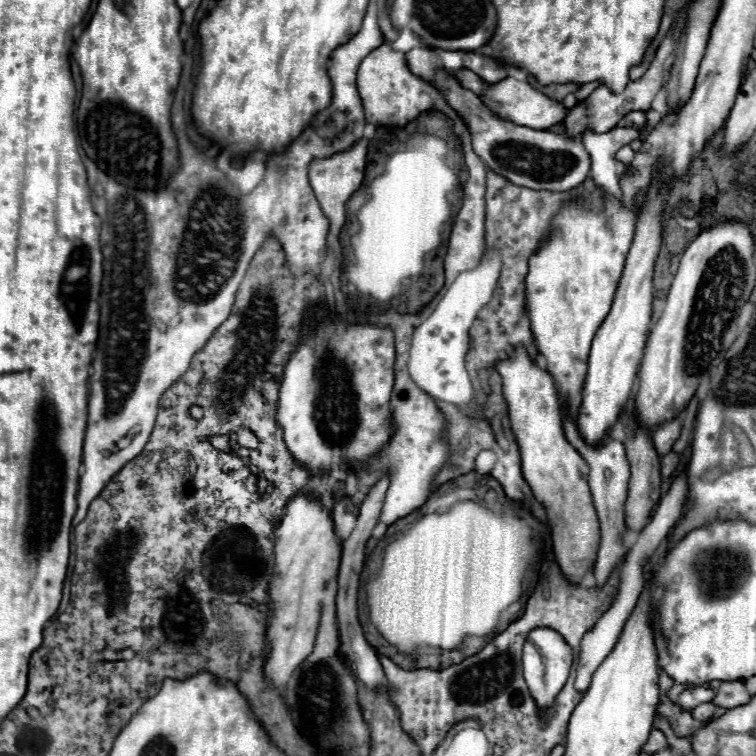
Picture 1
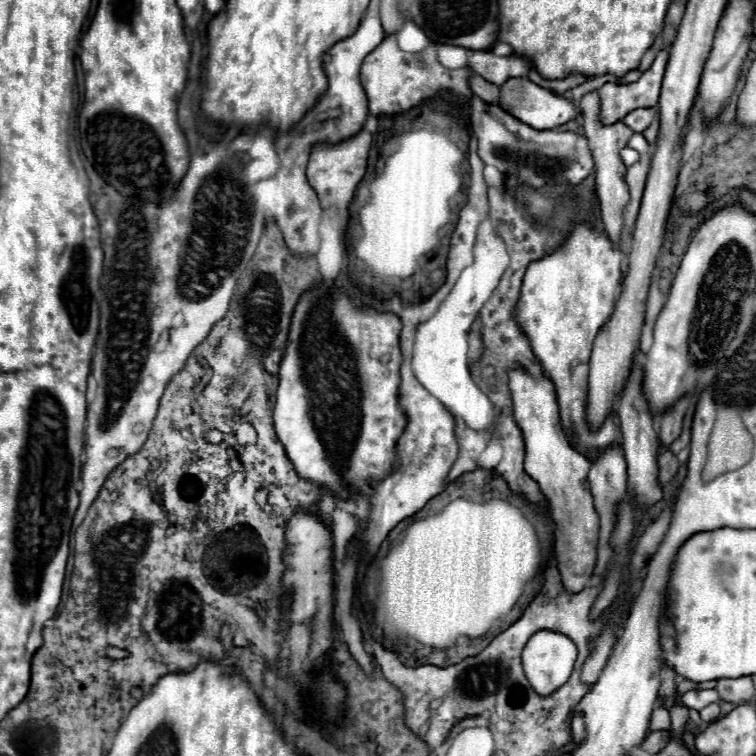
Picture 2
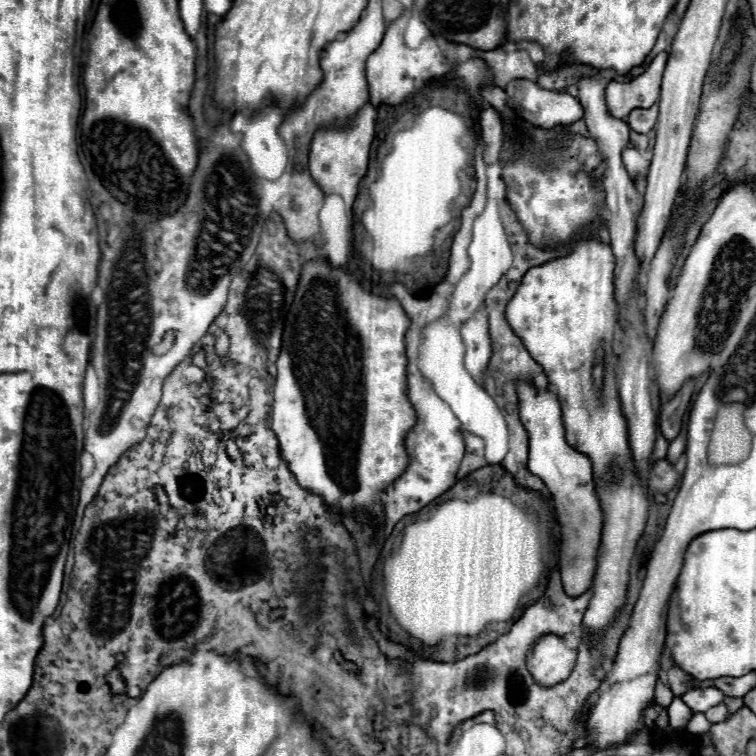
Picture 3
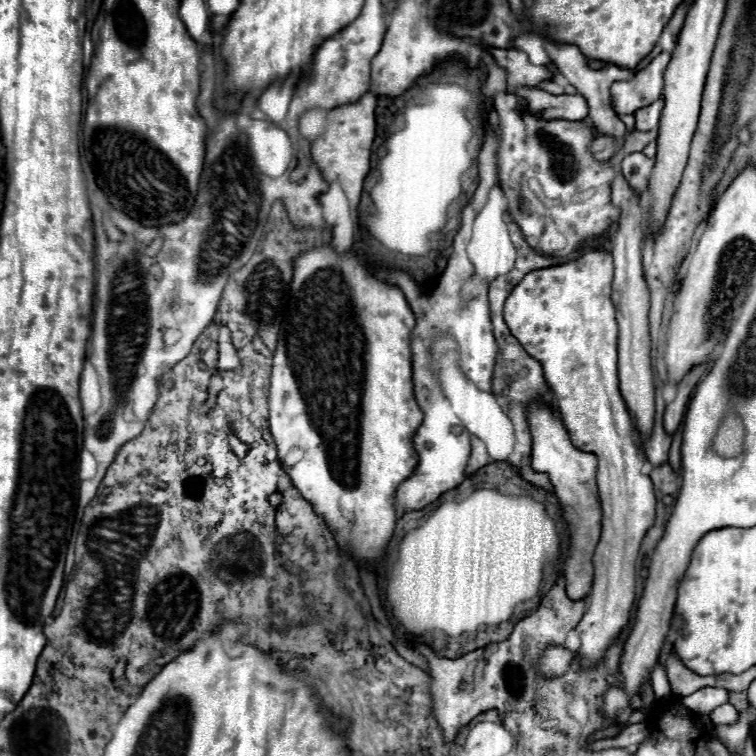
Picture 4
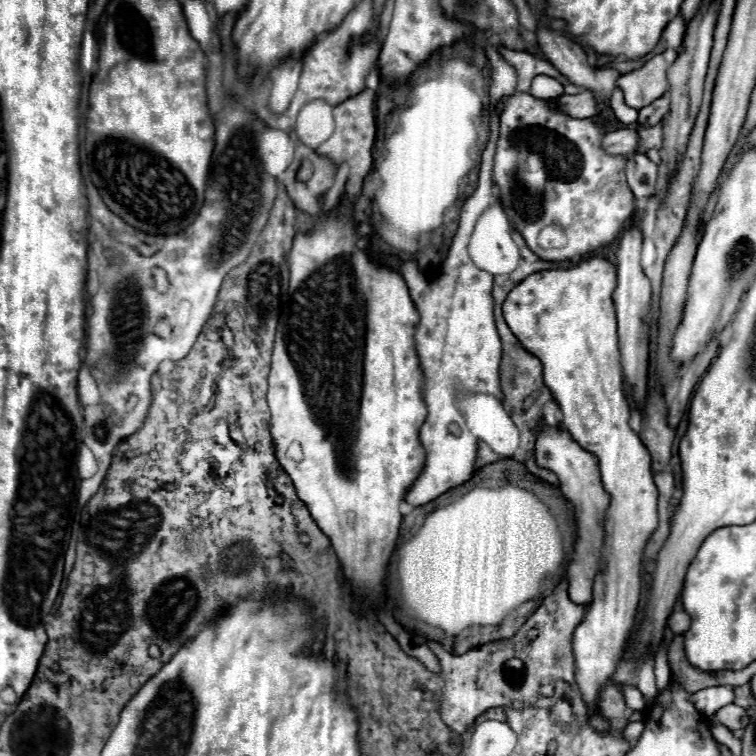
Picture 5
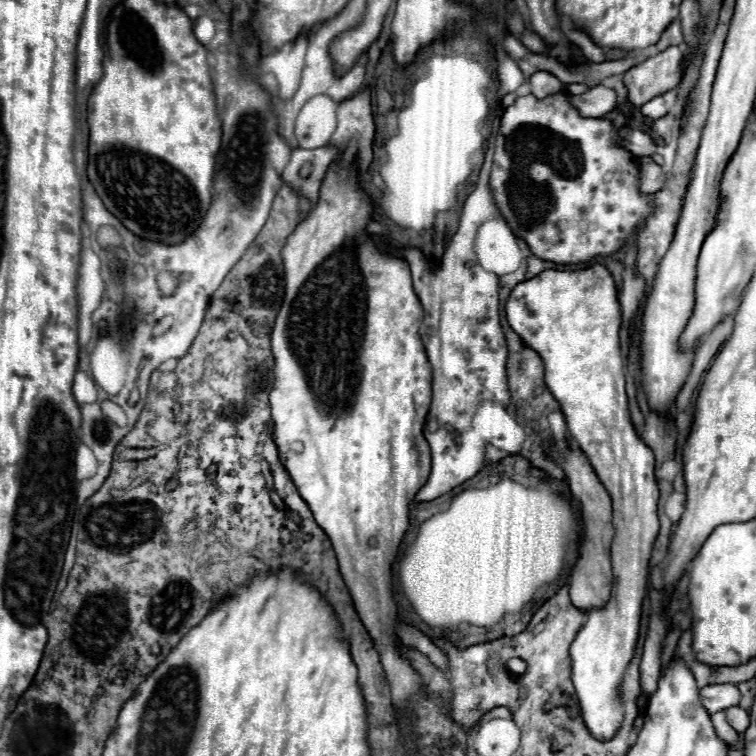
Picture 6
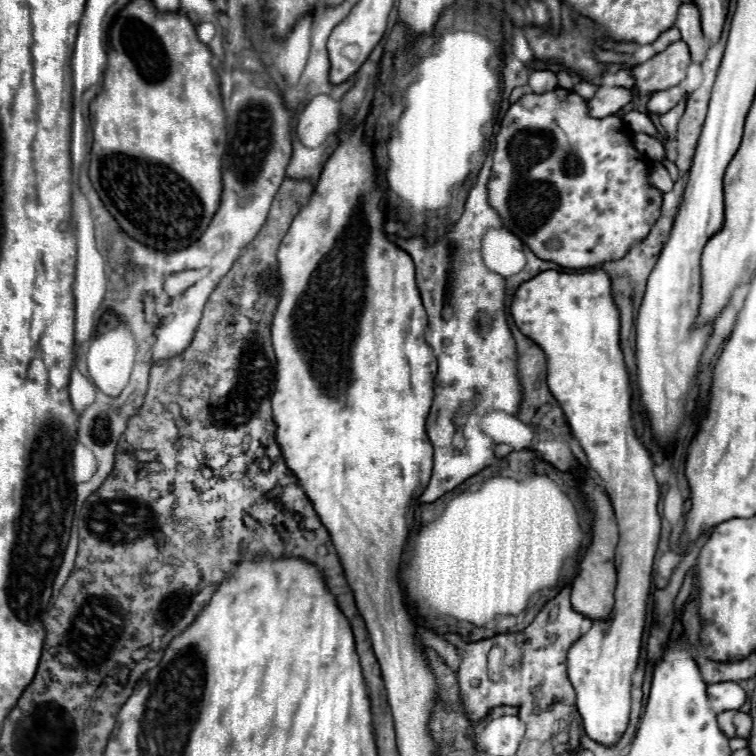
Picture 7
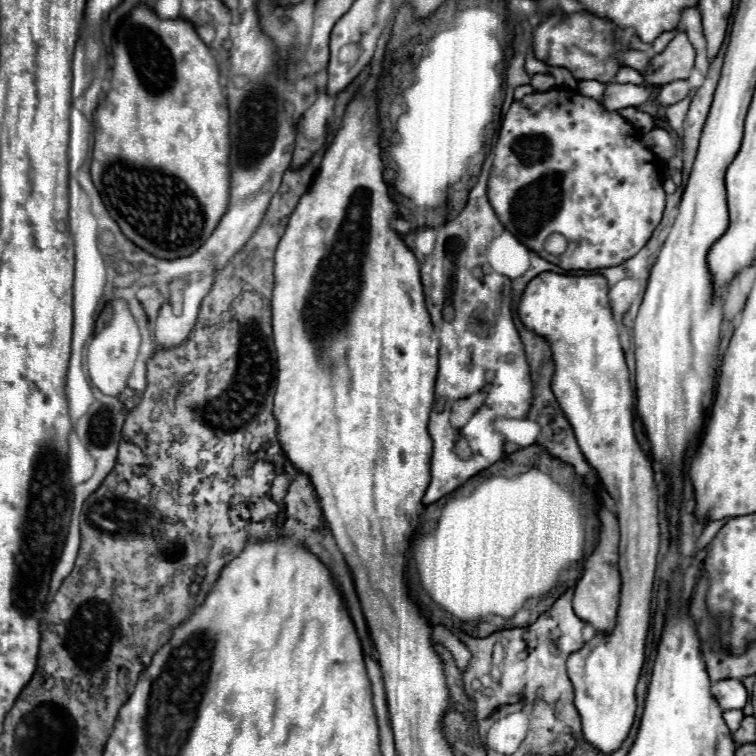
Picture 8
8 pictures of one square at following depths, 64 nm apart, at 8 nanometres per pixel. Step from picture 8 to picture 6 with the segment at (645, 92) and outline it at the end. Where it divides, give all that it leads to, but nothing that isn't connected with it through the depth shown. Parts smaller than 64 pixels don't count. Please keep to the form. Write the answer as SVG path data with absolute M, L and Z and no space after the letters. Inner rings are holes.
M598 84L580 96L570 96L570 104L584 118L600 118L616 108L616 94L612 88Z

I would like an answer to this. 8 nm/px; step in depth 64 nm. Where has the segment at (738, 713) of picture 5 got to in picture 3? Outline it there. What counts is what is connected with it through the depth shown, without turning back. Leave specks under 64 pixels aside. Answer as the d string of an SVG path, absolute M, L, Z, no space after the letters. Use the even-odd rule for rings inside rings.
M718 704L718 706L714 706L714 708L708 708L708 710L704 712L704 716L708 718L708 722L722 722L722 720L728 720L728 718L730 718L730 712L726 710L724 704Z

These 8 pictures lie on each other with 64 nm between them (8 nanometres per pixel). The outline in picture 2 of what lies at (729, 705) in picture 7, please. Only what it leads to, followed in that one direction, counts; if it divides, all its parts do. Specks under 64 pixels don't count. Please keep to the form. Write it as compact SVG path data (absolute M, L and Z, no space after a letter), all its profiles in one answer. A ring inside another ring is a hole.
M688 690L688 692L684 692L682 702L684 702L688 708L700 710L700 708L704 708L706 704L718 702L718 692L716 692L716 690Z

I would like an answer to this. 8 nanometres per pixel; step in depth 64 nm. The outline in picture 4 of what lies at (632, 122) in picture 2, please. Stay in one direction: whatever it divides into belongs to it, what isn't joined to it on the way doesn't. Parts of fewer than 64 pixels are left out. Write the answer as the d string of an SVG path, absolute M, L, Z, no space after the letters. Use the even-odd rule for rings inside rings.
M658 100L646 108L640 108L634 112L634 128L640 130L640 132L648 132L648 130L654 130L658 126L658 120L660 120L660 112L664 108L664 100Z

